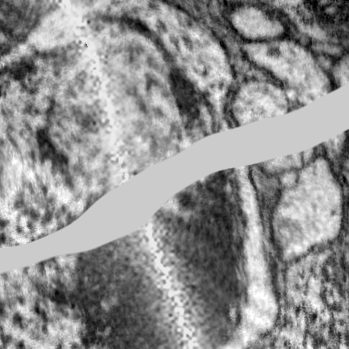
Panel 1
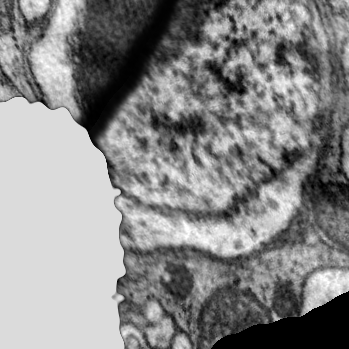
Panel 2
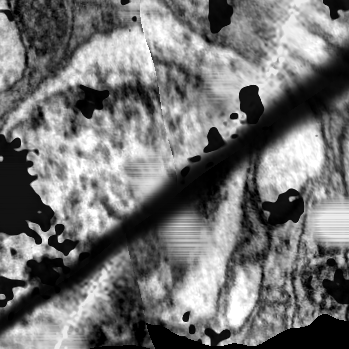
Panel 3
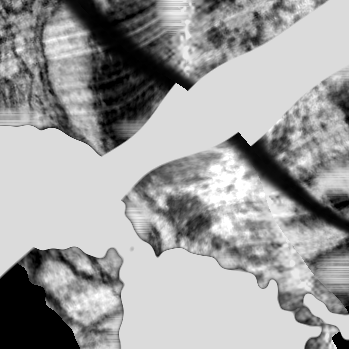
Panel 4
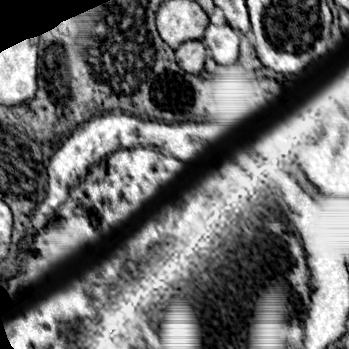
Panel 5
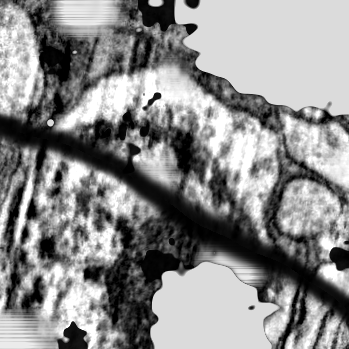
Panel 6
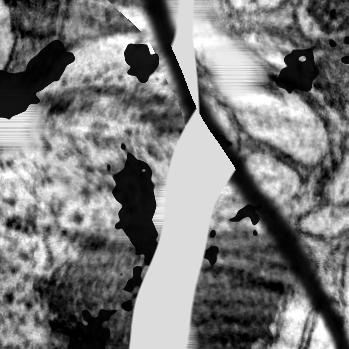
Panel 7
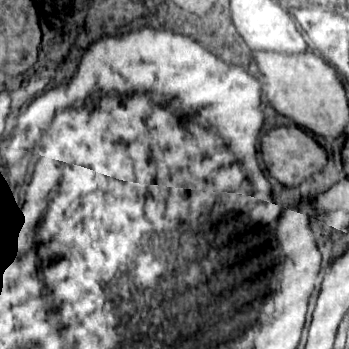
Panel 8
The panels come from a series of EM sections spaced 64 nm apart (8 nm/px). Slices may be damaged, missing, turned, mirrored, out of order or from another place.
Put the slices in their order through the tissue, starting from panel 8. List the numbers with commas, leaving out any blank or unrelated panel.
8, 7, 6, 3, 1, 2, 4, 5

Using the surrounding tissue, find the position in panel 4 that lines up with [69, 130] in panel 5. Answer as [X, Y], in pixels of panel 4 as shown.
[341, 251]

